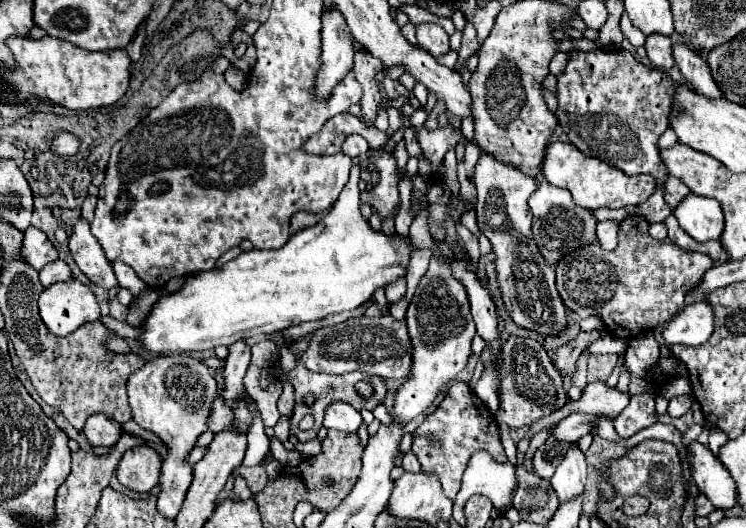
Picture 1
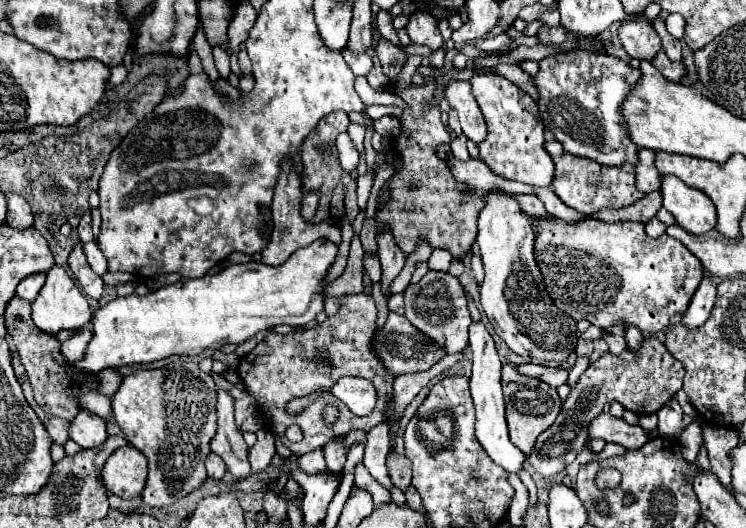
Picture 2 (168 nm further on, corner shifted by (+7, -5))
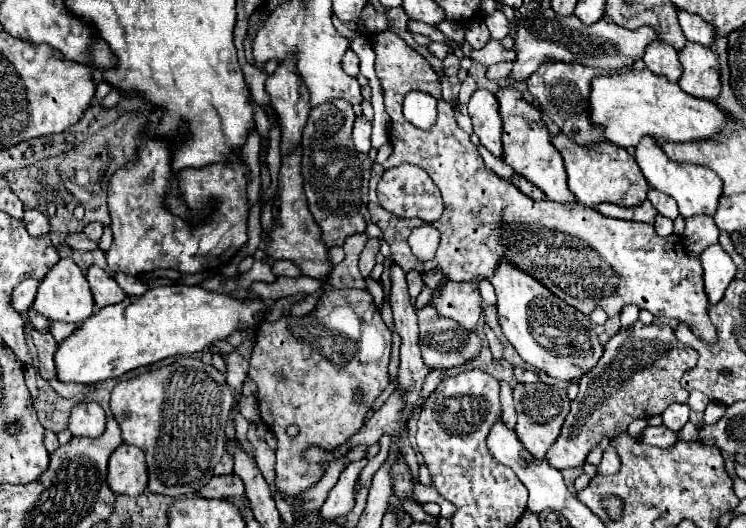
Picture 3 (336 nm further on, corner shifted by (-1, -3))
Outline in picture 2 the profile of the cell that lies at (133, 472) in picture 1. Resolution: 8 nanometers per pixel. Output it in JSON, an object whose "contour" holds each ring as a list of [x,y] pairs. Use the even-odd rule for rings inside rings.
{"contour":[[[122,446],[106,460],[102,480],[112,490],[112,494],[120,496],[122,500],[132,500],[144,490],[146,470],[146,456],[134,446]]]}

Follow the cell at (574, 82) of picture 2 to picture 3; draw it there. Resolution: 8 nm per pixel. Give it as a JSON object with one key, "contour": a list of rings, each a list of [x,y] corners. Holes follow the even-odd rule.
{"contour":[[[544,62],[528,80],[528,90],[530,94],[538,100],[542,112],[550,116],[560,130],[576,140],[578,144],[588,144],[588,142],[602,142],[602,132],[600,128],[590,124],[588,118],[588,94],[590,94],[590,80],[594,76],[612,76],[618,74],[618,70],[600,70],[600,68],[588,68],[582,64],[566,64],[566,62]]]}

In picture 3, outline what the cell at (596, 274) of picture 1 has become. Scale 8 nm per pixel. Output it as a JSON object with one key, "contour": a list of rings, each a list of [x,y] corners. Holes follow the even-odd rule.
{"contour":[[[394,32],[368,34],[368,40],[376,52],[376,74],[382,82],[384,106],[390,116],[390,144],[394,146],[392,156],[384,164],[374,164],[372,168],[368,210],[372,222],[382,228],[394,262],[406,274],[412,270],[424,274],[440,268],[450,280],[470,282],[476,278],[492,278],[498,264],[506,260],[522,268],[528,276],[534,276],[542,286],[584,314],[600,306],[608,316],[616,316],[622,306],[636,304],[642,310],[650,310],[654,316],[666,316],[688,324],[694,336],[706,340],[706,344],[718,340],[716,328],[708,318],[700,260],[684,250],[680,236],[672,234],[662,238],[652,224],[606,218],[594,208],[582,208],[578,202],[558,204],[550,200],[530,200],[512,182],[498,178],[484,166],[470,136],[458,126],[454,106],[442,98],[440,76],[416,50]],[[410,90],[420,90],[438,100],[438,118],[430,130],[420,130],[404,118],[402,100]],[[402,162],[426,170],[440,188],[444,200],[442,216],[430,222],[430,226],[440,232],[438,254],[426,264],[416,260],[408,246],[410,230],[422,226],[424,220],[396,218],[392,212],[386,212],[376,198],[376,184],[384,170]]]}

